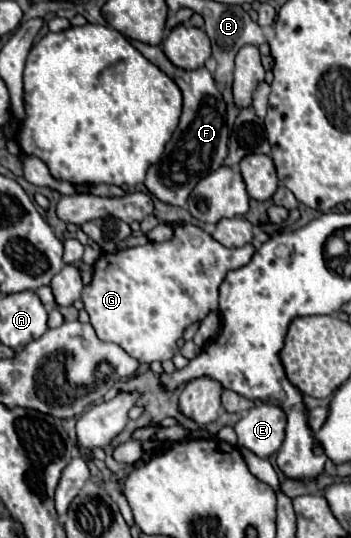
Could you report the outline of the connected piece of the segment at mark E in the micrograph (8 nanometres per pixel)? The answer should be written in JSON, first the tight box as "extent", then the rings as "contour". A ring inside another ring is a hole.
{"extent":[235,403,287,457],"contour":[[[259,403],[249,409],[235,425],[237,445],[251,449],[259,457],[277,453],[283,445],[287,415],[281,407],[271,403]]]}

